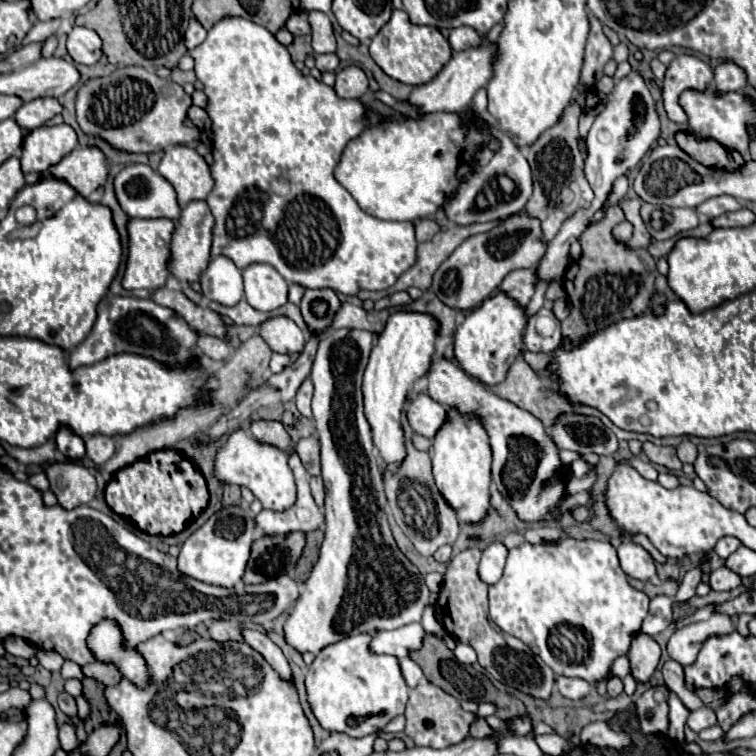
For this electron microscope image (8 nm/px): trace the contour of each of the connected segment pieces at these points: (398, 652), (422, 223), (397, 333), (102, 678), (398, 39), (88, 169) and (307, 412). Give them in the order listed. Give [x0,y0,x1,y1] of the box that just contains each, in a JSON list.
[[372,624,426,658],[414,218,440,242],[364,312,438,470],[82,662,120,686],[370,10,452,84],[40,148,108,198],[296,378,312,418]]

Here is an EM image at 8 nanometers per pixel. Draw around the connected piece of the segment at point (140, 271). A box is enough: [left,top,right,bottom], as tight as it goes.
[122,218,174,290]

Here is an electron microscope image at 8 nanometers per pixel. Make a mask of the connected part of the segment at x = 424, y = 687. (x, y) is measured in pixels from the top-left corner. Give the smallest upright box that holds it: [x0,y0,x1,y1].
[406,680,474,748]

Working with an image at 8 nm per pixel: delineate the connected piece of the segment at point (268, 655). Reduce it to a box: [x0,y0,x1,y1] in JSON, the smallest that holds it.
[242,628,292,680]

